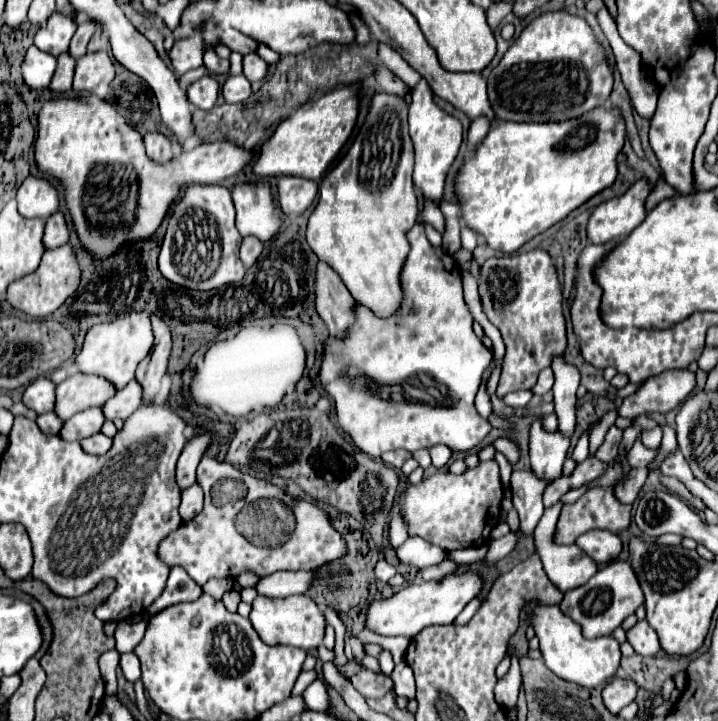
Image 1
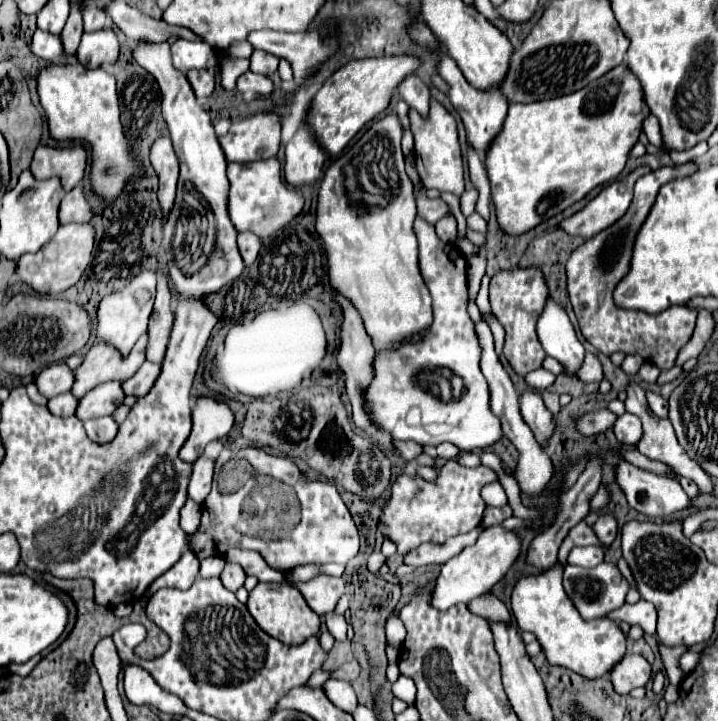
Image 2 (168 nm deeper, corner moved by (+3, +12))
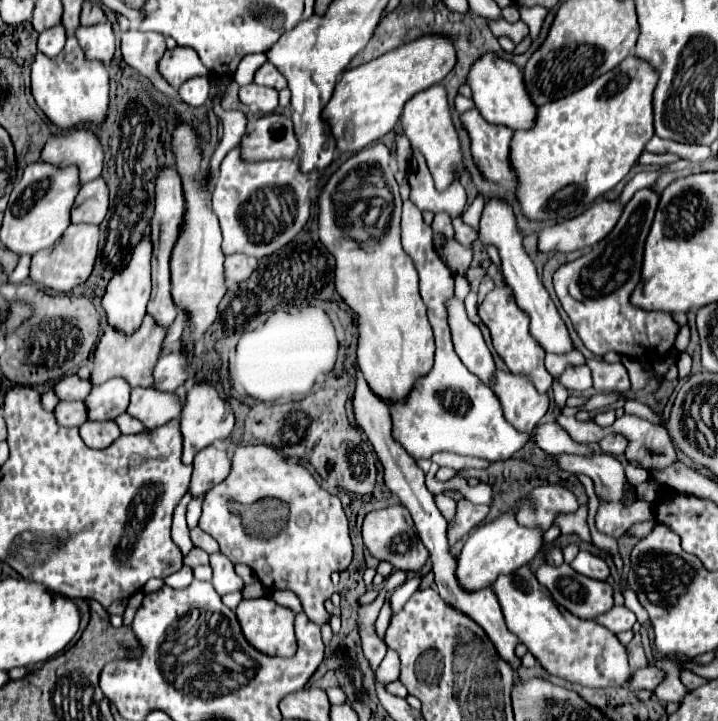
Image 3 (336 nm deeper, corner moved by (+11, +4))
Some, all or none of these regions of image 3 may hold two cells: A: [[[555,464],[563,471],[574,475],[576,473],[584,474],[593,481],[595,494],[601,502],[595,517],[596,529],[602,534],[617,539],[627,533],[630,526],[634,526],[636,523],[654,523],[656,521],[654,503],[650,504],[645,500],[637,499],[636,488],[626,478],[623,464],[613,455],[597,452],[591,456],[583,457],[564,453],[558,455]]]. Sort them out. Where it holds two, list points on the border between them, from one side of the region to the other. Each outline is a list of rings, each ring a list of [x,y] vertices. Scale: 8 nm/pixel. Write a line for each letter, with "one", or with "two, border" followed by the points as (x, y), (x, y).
A: two, border (636, 499), (625, 503), (601, 503)

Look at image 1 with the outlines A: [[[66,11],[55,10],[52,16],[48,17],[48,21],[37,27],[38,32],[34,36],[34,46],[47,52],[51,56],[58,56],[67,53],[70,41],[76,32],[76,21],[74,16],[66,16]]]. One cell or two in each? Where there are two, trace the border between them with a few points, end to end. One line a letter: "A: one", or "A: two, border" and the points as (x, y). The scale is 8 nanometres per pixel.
A: one

